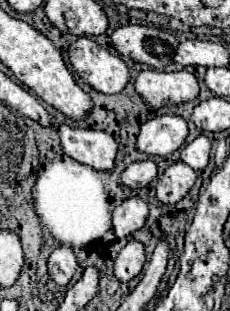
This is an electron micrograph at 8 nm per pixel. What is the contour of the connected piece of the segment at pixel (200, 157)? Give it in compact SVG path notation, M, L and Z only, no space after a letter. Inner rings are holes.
M198 136L190 144L186 144L180 152L180 160L186 162L194 172L200 172L210 162L210 140L206 136Z

